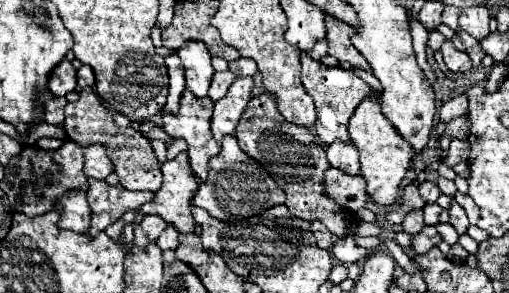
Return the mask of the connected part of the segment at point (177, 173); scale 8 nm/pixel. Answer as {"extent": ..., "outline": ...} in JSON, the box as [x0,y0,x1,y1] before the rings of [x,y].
{"extent":[141,152,199,234],"outline":[[[181,152],[175,160],[163,164],[163,186],[155,192],[153,200],[141,210],[145,214],[157,214],[167,224],[175,226],[181,234],[195,232],[195,220],[191,214],[191,198],[199,186],[191,172],[187,152]]]}

